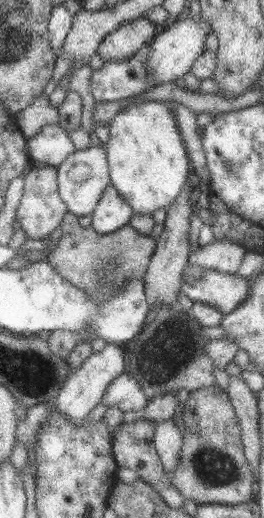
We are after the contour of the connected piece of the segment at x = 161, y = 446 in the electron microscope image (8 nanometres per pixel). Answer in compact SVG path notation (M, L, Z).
M173 420L156 423L152 441L156 458L161 460L166 474L171 474L179 460L179 451L183 442L181 430Z

